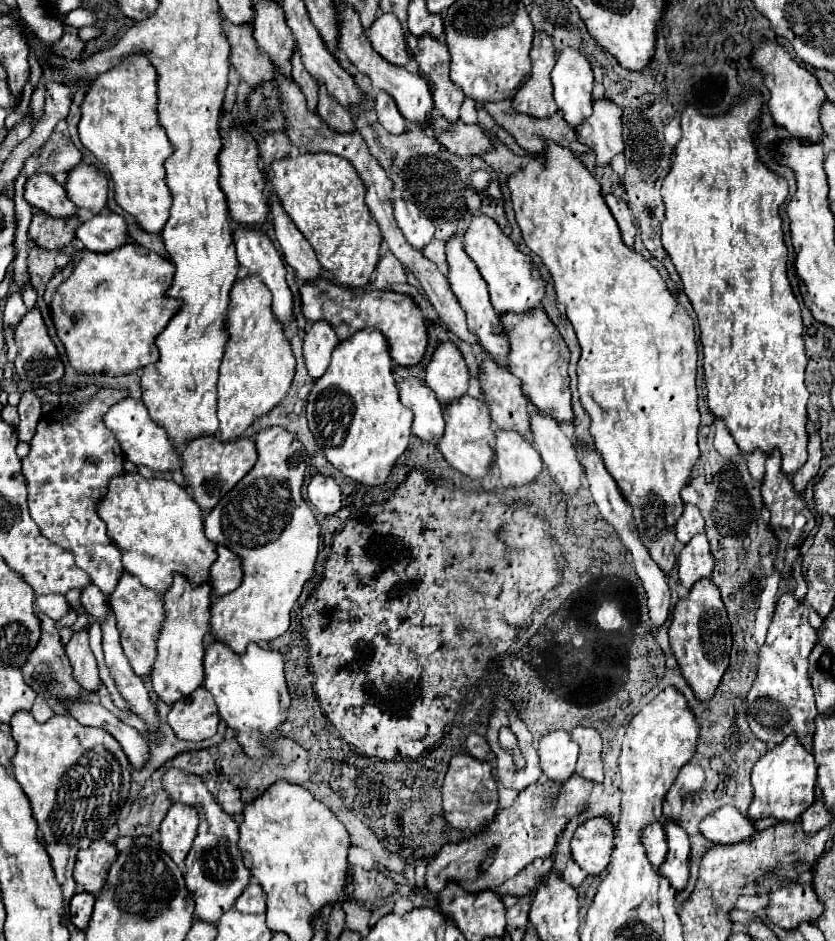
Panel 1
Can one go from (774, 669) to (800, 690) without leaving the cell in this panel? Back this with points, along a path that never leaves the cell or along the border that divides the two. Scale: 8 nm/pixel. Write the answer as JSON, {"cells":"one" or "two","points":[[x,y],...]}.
{"cells":"one","points":[[802,683]]}

